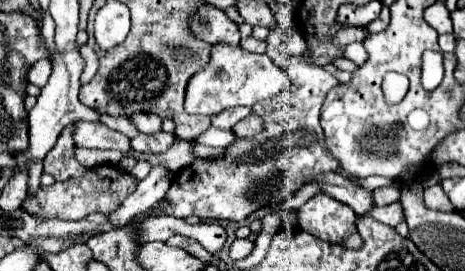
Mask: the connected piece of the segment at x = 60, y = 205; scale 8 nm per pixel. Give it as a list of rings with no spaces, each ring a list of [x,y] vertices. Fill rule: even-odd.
[[[105,164],[101,166],[101,172],[97,168],[89,168],[81,178],[57,182],[49,188],[41,186],[33,196],[33,200],[31,198],[25,200],[23,208],[33,216],[37,216],[39,220],[47,220],[47,218],[81,220],[95,212],[101,212],[101,214],[113,212],[113,208],[117,208],[117,204],[121,204],[121,200],[125,200],[125,196],[129,196],[129,192],[133,192],[135,186],[137,186],[137,180],[133,176],[123,172],[119,166]]]

